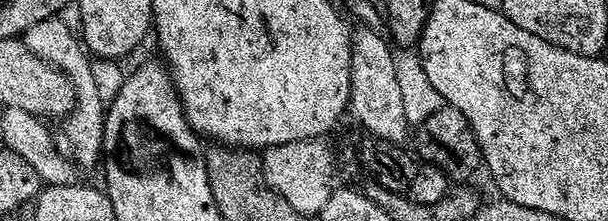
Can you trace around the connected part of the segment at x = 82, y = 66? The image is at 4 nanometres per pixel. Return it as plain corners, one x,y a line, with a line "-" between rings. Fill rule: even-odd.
63,19
37,23
37,27
33,27
25,35
25,44
29,47
29,51
33,51
33,55
37,55
37,59
49,63
55,69
62,69
71,78
75,85
75,110
65,121
67,141
71,144
72,151
75,152
73,157
80,170
87,171
93,168
98,161
100,164
103,157
103,136
107,115
105,103
101,95
97,95
97,82
93,79
91,70
93,61
88,50
81,44
76,34
75,37
71,34
70,27
63,22

